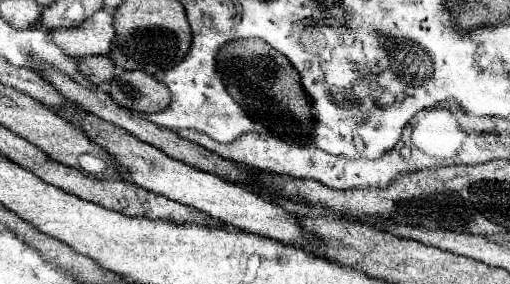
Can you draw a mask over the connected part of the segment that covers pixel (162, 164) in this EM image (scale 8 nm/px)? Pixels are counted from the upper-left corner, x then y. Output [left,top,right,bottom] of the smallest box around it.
[67,112,303,244]

